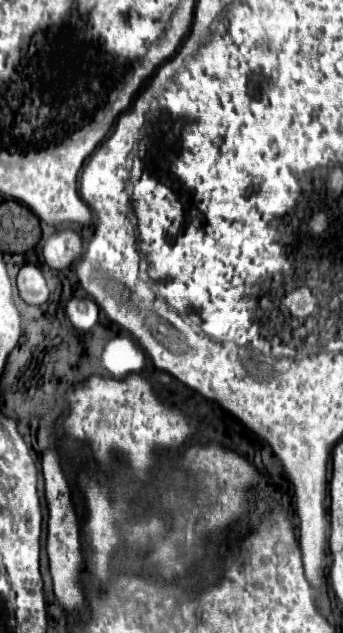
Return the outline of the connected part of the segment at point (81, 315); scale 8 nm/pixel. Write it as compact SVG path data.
M72 298L66 304L66 314L78 330L90 330L98 322L98 306L88 298Z

